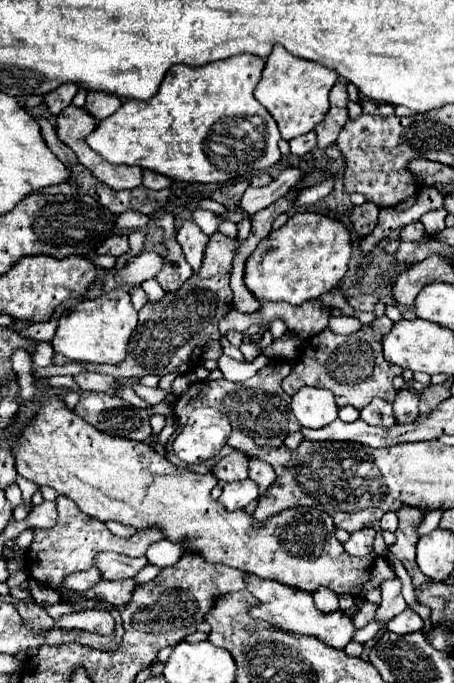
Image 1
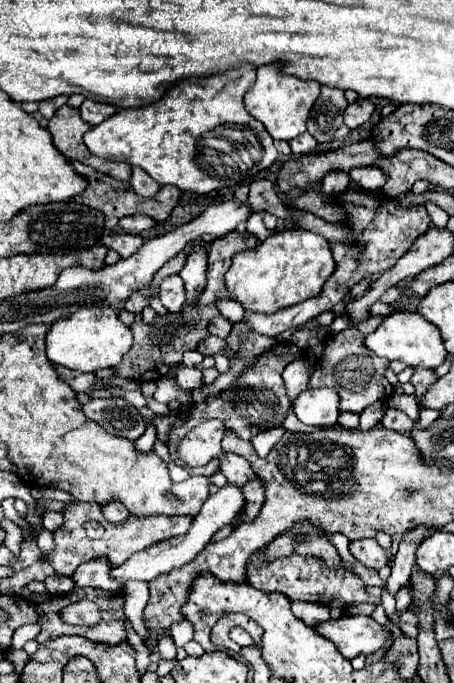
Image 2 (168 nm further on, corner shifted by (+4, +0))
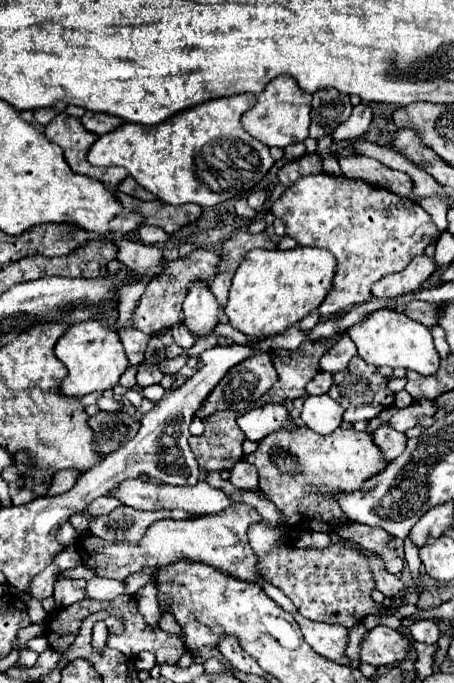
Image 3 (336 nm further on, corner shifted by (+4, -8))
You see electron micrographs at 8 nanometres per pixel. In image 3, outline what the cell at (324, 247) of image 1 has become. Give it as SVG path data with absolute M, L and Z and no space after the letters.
M301 246L293 250L253 248L249 254L245 254L233 276L223 312L229 318L229 324L245 336L271 338L283 334L311 310L321 306L331 290L333 268L333 256L329 256L325 250Z

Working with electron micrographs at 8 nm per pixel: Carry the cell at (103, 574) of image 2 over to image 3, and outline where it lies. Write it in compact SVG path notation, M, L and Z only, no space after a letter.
M59 578L55 586L55 604L61 608L67 608L79 600L85 598L85 580L71 580L71 578Z

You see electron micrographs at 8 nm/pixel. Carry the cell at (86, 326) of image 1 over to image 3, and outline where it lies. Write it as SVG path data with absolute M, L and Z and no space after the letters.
M97 320L73 324L55 346L57 358L69 368L69 374L61 380L59 390L65 396L85 396L97 390L111 390L117 386L121 374L127 370L129 360L115 330L101 326Z

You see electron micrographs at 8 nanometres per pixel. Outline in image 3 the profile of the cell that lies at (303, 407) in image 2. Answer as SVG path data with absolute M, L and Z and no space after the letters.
M327 394L323 396L307 396L301 412L301 420L317 434L331 434L335 428L339 428L343 420L343 408L335 400L331 400Z

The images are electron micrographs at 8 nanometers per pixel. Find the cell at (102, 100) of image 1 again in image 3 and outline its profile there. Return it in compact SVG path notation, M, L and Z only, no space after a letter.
M87 110L87 112L81 116L81 124L83 124L89 132L101 136L101 134L107 134L107 132L115 130L117 126L121 126L123 120L117 118L117 116L111 116L111 114L97 114L97 112L89 112L89 110Z

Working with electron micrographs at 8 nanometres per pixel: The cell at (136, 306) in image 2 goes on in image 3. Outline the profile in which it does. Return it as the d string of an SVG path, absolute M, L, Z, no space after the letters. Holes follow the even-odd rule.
M193 250L189 256L173 260L165 266L163 274L153 278L149 284L149 292L141 296L139 306L133 312L133 326L145 334L157 334L161 330L169 330L175 324L183 322L183 300L187 296L191 282L209 282L211 276L217 274L221 262L221 254L213 250ZM157 280L157 282L155 282Z

